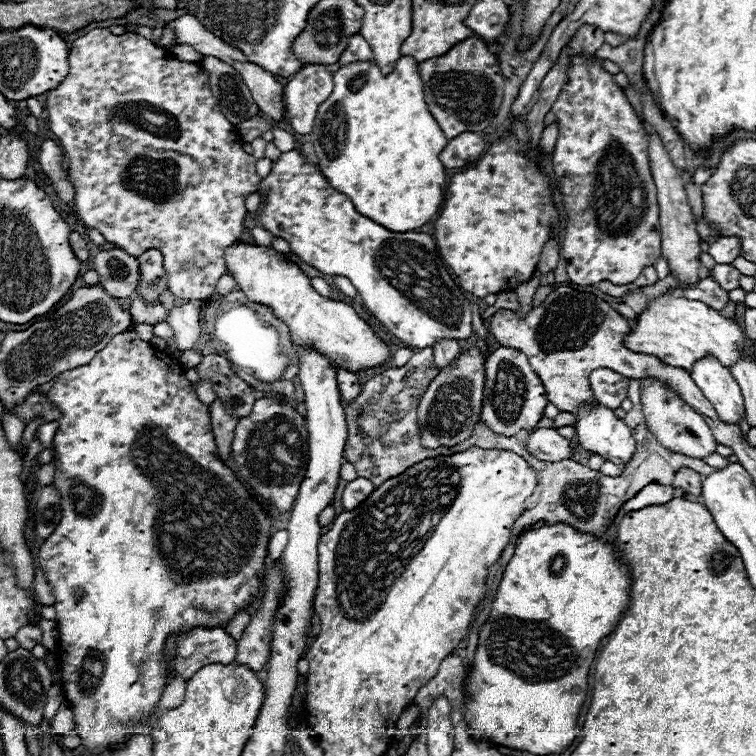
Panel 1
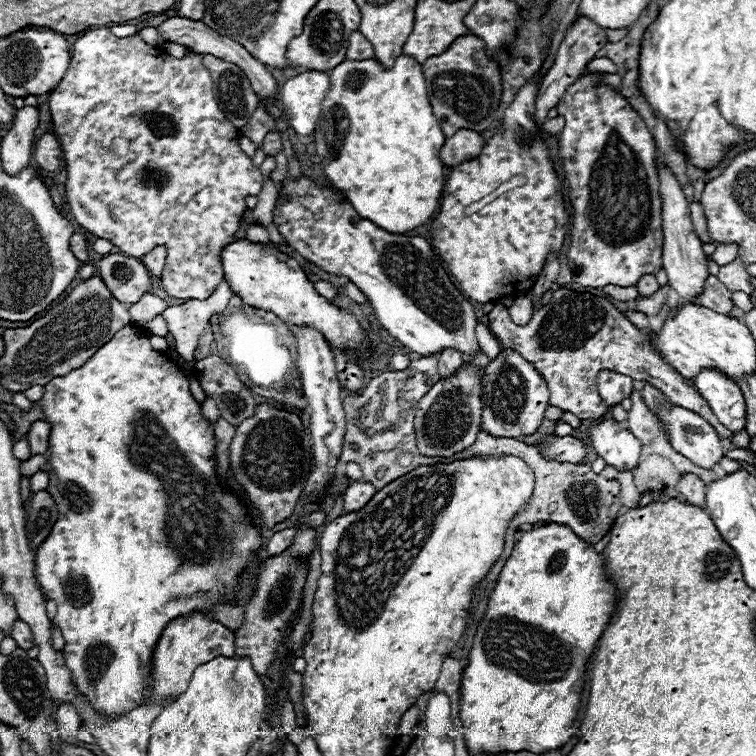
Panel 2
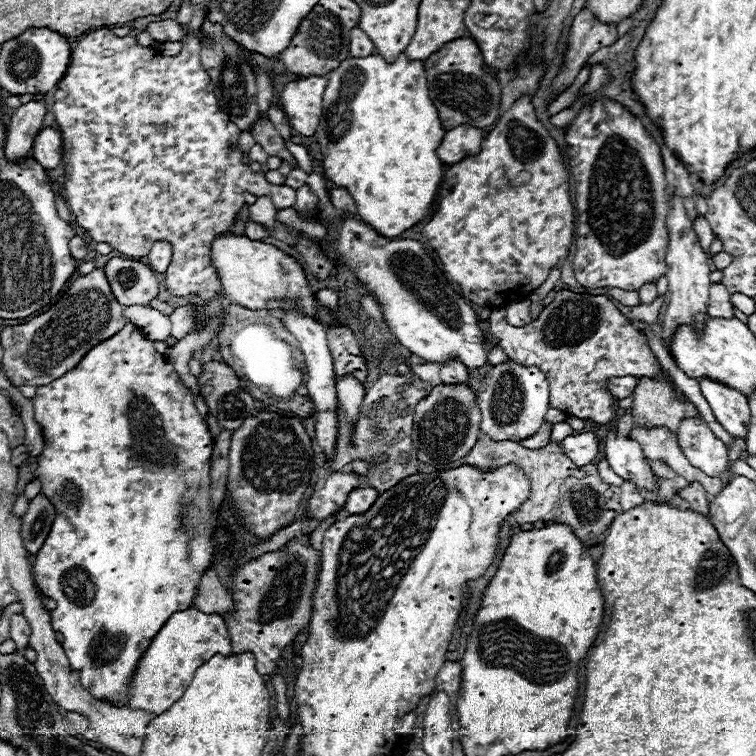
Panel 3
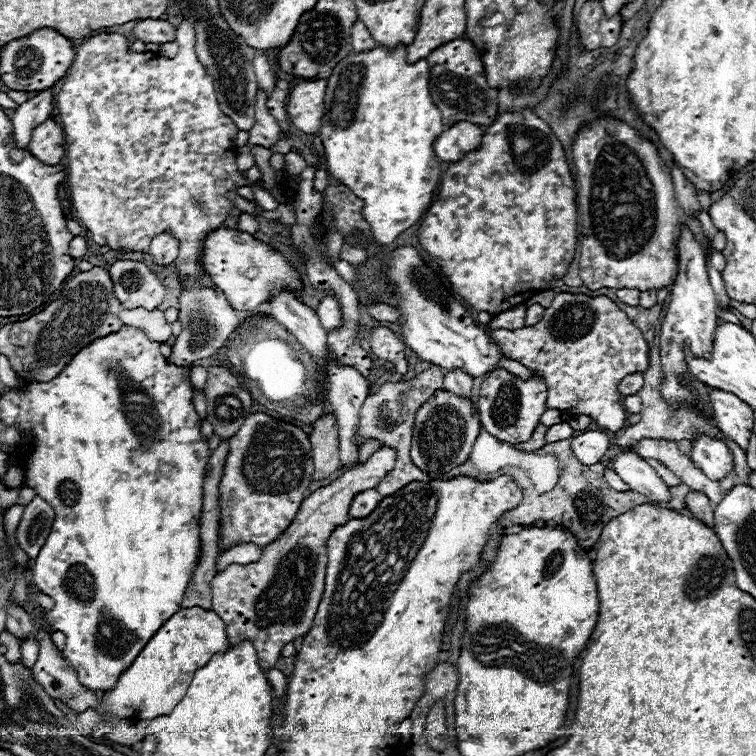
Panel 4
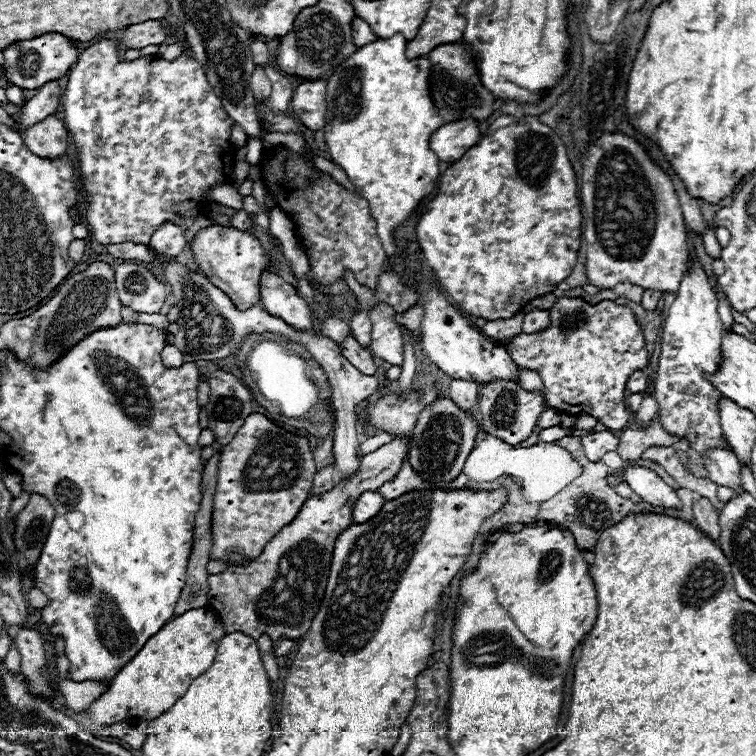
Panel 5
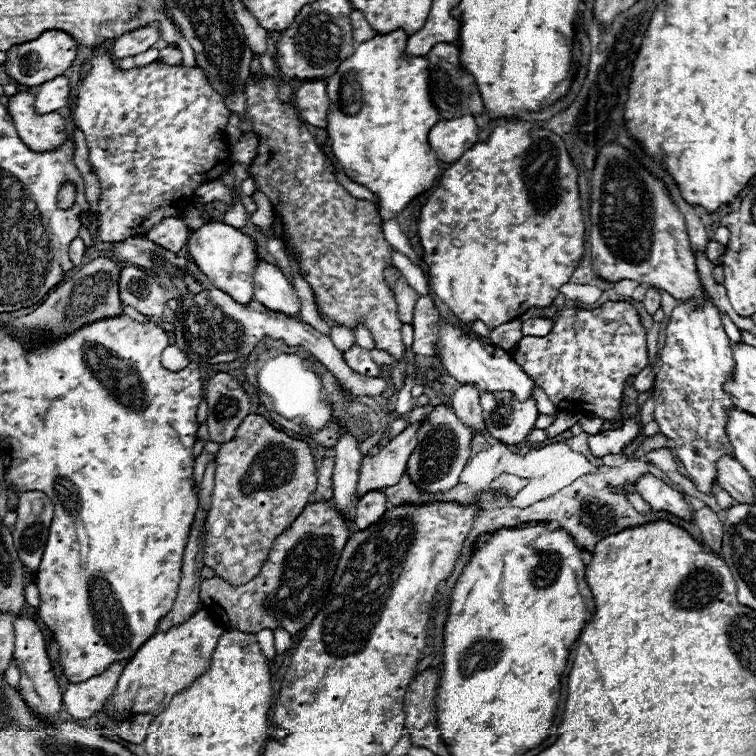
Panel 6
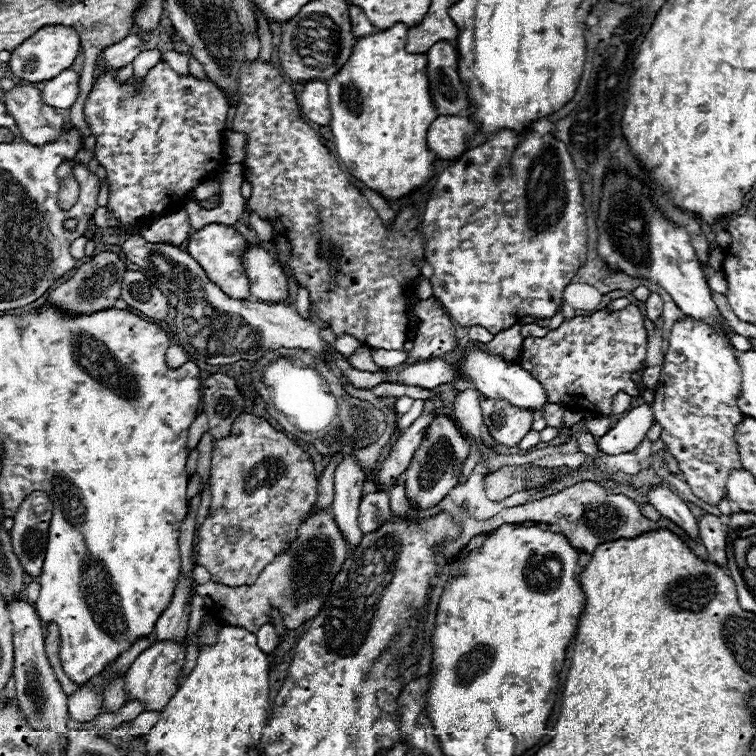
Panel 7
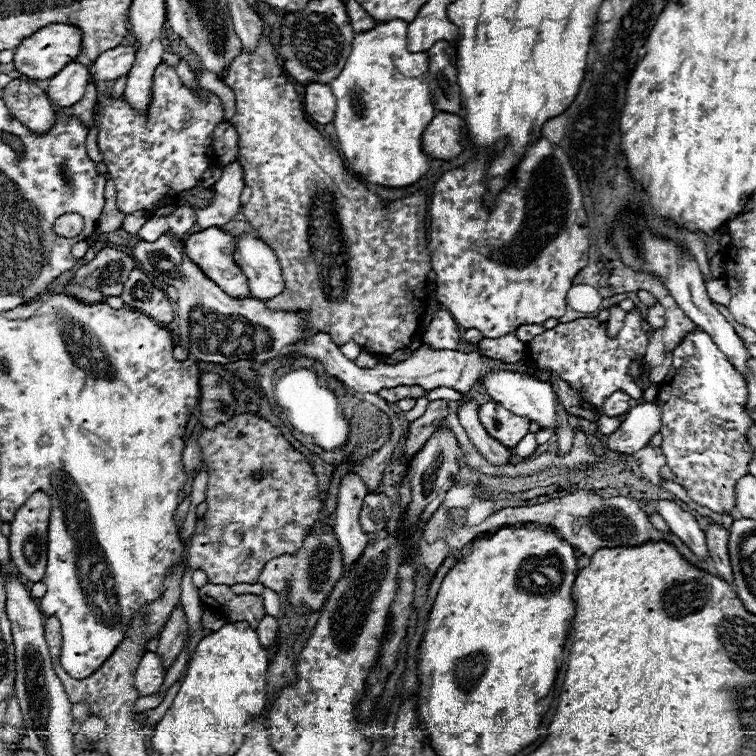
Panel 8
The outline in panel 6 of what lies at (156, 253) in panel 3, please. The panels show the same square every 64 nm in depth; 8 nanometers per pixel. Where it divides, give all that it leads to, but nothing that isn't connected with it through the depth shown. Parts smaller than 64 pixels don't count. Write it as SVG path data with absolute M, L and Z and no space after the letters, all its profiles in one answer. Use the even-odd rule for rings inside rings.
M172 216L154 224L154 228L150 228L146 238L166 250L180 252L190 238L190 228L186 226L182 216Z

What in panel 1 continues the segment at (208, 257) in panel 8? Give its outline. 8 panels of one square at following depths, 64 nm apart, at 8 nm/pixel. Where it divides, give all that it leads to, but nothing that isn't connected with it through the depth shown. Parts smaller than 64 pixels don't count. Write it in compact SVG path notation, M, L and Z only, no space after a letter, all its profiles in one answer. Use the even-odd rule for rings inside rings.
M238 242L226 248L224 260L226 270L236 280L238 290L242 290L250 302L272 308L274 314L290 328L294 346L314 346L318 352L326 354L334 366L340 364L350 372L380 366L390 360L390 348L372 332L372 328L354 312L352 306L320 296L312 288L310 278L272 246Z

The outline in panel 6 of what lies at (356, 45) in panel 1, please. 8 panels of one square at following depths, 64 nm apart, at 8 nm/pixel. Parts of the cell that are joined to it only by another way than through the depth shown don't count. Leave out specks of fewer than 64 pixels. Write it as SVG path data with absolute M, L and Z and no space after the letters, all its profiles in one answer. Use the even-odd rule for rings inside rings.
M352 10L350 12L350 20L352 20L352 30L354 30L354 40L356 42L364 42L376 36L376 32L372 30L372 26L366 22L366 18L362 16L362 12Z

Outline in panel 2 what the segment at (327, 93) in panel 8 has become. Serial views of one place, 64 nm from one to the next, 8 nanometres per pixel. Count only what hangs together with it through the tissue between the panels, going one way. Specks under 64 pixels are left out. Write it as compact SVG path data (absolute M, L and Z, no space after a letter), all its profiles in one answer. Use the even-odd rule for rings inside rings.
M302 72L280 88L288 124L296 134L310 136L316 128L320 106L330 86L328 72Z

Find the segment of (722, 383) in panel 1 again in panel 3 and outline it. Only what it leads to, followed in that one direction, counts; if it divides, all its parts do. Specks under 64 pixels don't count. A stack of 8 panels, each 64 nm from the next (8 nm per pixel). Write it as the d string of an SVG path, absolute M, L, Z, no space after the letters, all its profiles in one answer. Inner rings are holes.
M700 380L700 390L708 400L716 420L734 438L746 438L750 426L750 406L748 400L732 388L726 388L712 380Z

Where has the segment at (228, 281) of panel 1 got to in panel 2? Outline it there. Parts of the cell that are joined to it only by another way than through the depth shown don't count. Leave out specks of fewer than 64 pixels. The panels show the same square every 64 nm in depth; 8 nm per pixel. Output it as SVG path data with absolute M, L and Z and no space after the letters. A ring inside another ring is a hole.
M222 282L208 300L186 300L184 304L170 306L164 312L168 330L176 340L176 348L184 360L194 360L198 338L202 336L210 318L222 312L230 298L232 298L232 292L228 284Z

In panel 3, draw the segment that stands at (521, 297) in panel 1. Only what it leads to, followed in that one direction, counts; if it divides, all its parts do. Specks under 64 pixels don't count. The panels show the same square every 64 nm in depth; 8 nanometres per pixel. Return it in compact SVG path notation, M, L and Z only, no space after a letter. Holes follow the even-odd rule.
M522 300L520 304L506 306L506 322L510 326L526 326L532 322L530 318L530 300Z

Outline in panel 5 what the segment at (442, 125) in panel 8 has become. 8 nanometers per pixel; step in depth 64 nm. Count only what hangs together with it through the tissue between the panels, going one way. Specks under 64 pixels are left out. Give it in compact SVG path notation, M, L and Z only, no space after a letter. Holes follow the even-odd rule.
M456 120L440 126L430 136L430 148L442 162L456 162L466 150L480 142L482 134L476 120Z

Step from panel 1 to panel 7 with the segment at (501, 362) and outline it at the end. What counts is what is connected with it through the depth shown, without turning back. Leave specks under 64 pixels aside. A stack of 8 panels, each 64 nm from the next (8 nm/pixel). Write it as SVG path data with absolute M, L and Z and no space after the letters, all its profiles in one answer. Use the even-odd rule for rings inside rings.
M486 398L480 402L480 408L490 436L510 448L530 432L534 422L534 414L530 410L516 410L506 400Z

